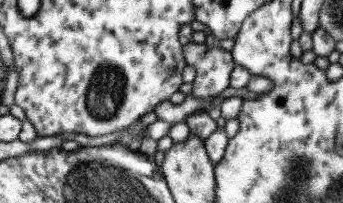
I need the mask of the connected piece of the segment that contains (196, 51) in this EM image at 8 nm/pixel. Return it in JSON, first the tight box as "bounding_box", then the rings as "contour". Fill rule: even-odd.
{"bounding_box":[184,41,234,99],"contour":[[[192,41],[186,43],[184,51],[186,65],[192,66],[196,72],[189,95],[194,99],[208,99],[229,87],[234,63],[228,51],[217,44],[207,47],[204,43]]]}

